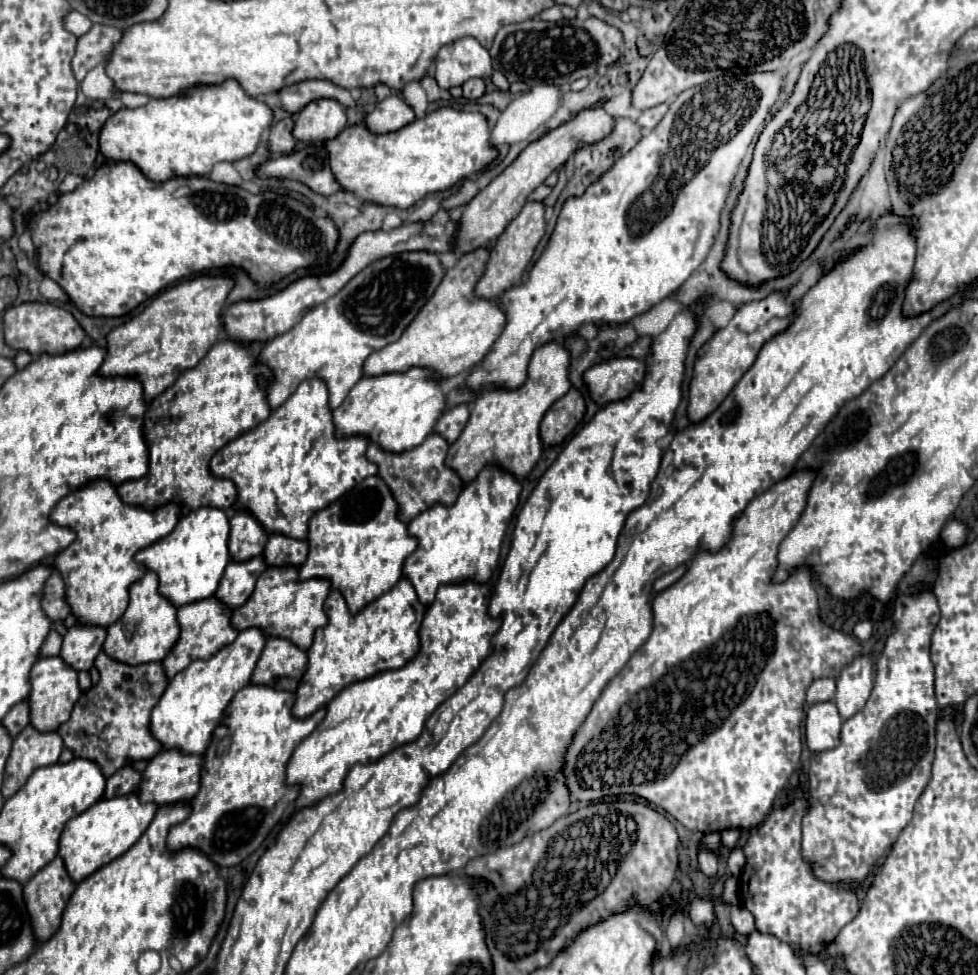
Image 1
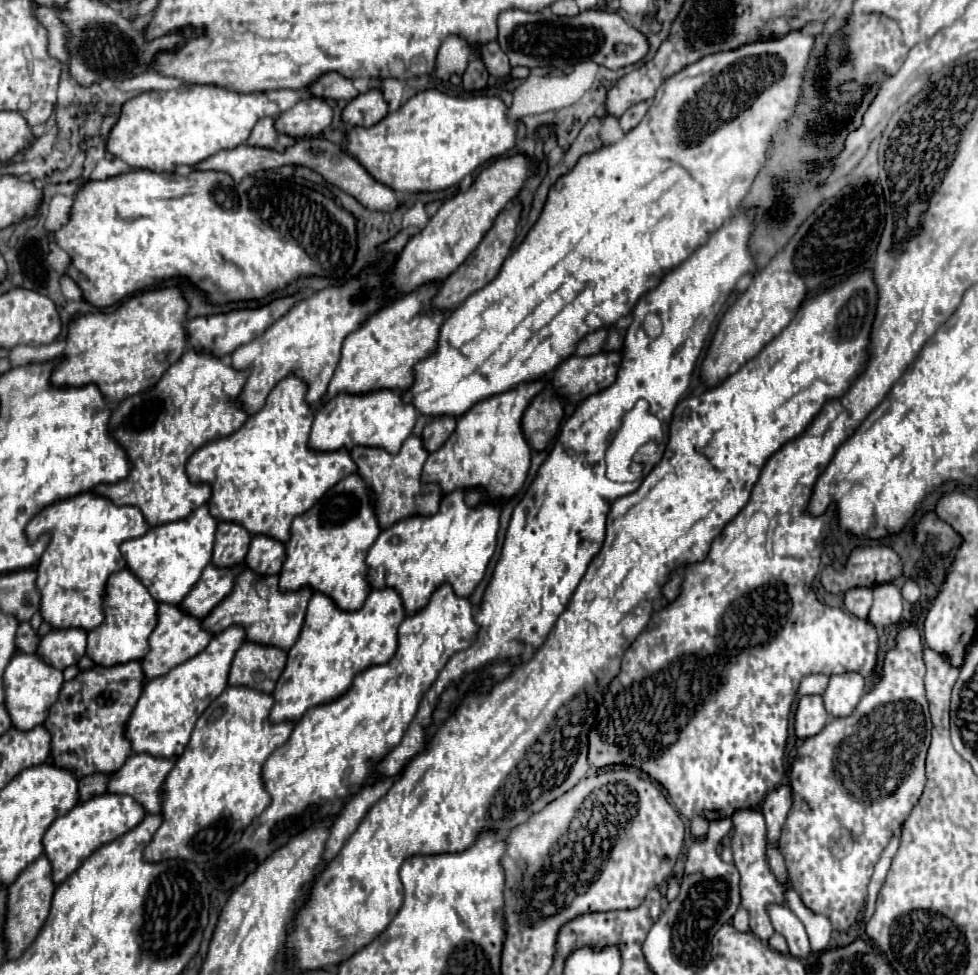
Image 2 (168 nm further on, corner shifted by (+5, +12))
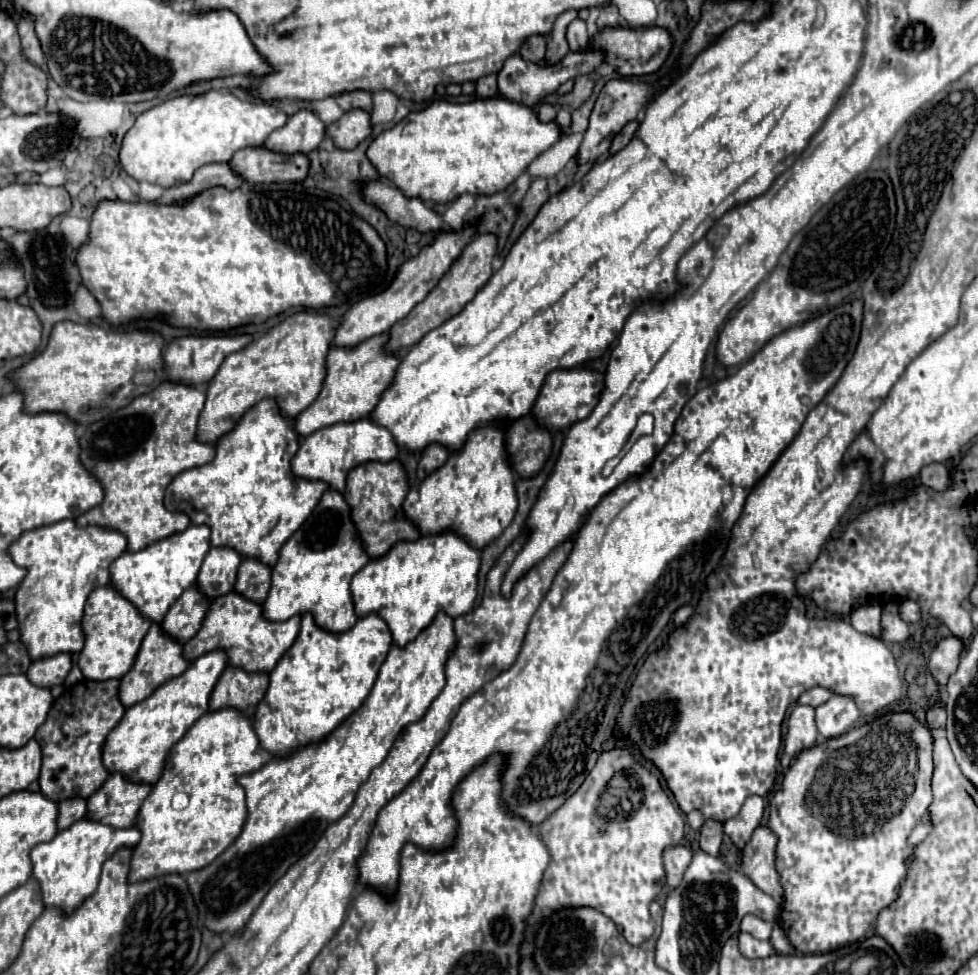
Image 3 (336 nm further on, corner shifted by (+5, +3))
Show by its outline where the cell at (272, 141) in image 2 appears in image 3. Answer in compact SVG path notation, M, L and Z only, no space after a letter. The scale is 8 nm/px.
M244 147L234 153L230 165L248 183L280 183L302 181L310 161L304 153L284 155L266 147Z

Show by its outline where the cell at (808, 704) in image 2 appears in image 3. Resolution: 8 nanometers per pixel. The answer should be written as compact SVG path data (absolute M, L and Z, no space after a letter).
M796 705L788 717L788 735L784 741L784 751L796 755L802 749L814 747L818 739L818 729L814 721L814 707Z

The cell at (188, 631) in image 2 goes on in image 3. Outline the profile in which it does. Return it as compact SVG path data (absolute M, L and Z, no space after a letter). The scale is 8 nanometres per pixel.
M152 623L142 645L140 645L140 651L136 655L136 661L134 661L134 667L122 677L122 687L120 687L120 699L122 699L122 705L124 707L132 707L140 701L144 701L148 695L154 693L156 687L160 687L162 683L182 675L188 667L192 665L192 661L188 661L184 657L184 645L176 639L172 639L162 627L160 623Z

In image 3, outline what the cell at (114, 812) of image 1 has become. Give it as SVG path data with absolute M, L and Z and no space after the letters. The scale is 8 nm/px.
M80 819L68 829L60 831L52 841L40 843L32 849L32 877L40 881L42 901L46 907L60 907L66 913L74 911L86 897L96 891L102 863L118 849L118 847L134 847L140 841L140 831L136 827L130 829L114 829L94 819Z

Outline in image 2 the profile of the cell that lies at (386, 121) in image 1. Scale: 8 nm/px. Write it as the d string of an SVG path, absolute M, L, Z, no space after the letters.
M372 88L366 94L358 94L348 106L342 110L342 122L348 126L374 126L388 114L388 102L384 100L382 92Z

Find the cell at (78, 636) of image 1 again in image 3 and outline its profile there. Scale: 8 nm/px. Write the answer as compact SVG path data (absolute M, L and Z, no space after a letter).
M56 653L52 657L42 657L32 661L26 675L32 683L38 683L38 687L54 687L64 683L70 671L72 671L72 655Z

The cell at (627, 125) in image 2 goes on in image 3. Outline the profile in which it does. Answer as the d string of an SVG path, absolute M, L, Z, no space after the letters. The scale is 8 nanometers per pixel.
M630 121L630 123L626 123L626 127L614 137L614 141L612 141L612 147L610 147L610 153L616 153L616 151L620 151L622 147L626 147L628 143L630 143L630 139L634 137L634 133L636 133L636 129L638 129L638 121Z

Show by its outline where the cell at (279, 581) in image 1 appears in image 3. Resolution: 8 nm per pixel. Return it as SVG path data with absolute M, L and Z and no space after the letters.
M230 591L222 597L216 597L210 605L210 611L206 613L206 619L190 641L184 643L186 647L186 659L196 659L208 651L224 649L228 655L228 665L234 667L246 667L246 671L272 671L280 657L292 647L298 631L300 631L300 615L290 617L288 621L276 623L268 621L262 615L262 605L254 603L246 597L242 597L236 591Z

